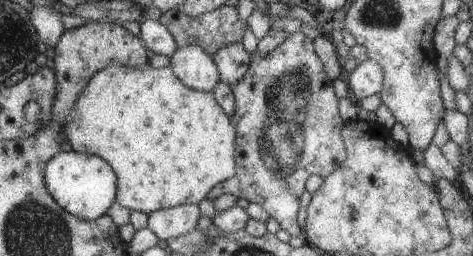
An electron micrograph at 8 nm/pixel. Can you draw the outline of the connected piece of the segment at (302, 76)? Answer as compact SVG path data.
M302 32L288 35L283 43L263 58L256 53L251 55L253 58L243 80L230 86L235 97L235 114L230 117L230 122L236 132L237 172L232 179L215 186L205 199L214 201L223 194L232 194L238 199L257 203L281 225L281 229L297 238L303 232L300 198L306 191L307 180L311 175L325 179L347 158L341 132L344 121L338 110L339 99L334 94L332 81L325 73L321 58L315 53L313 40Z

